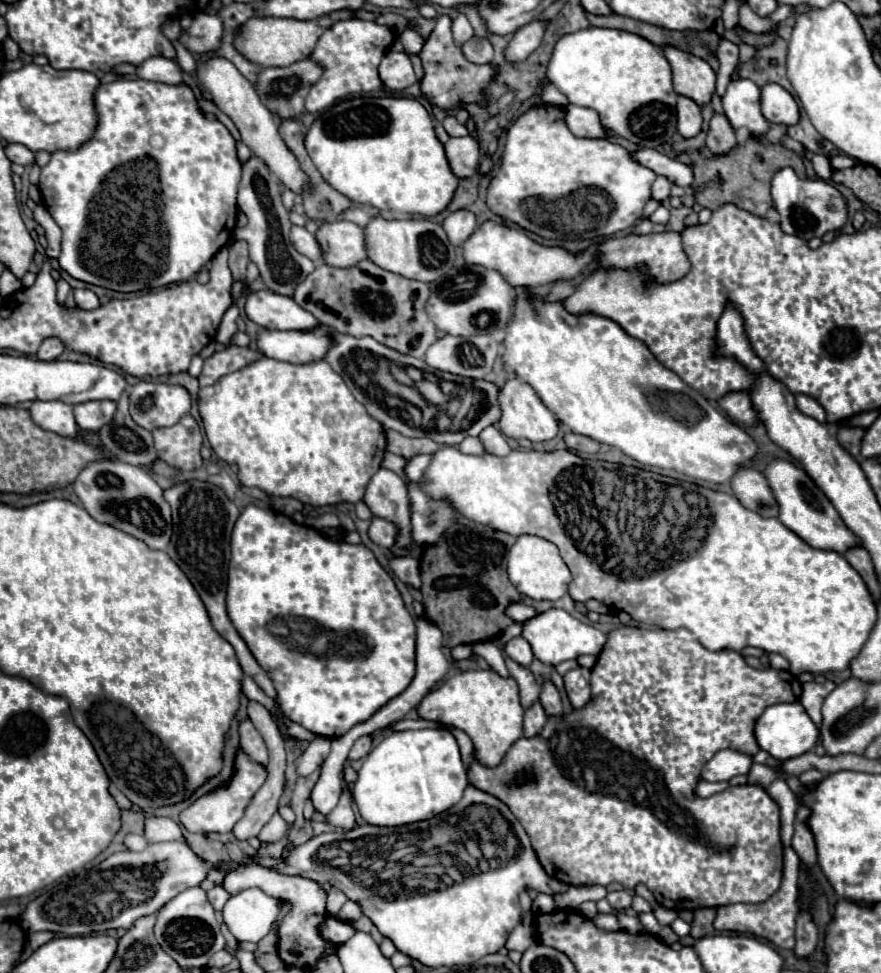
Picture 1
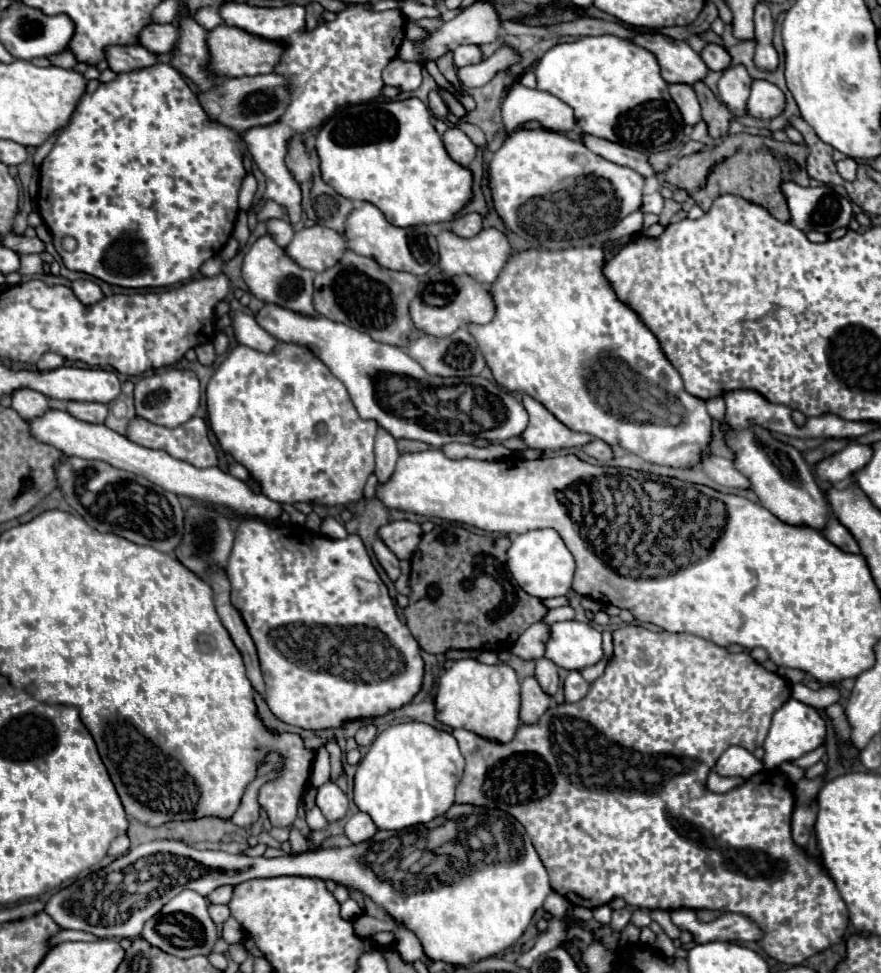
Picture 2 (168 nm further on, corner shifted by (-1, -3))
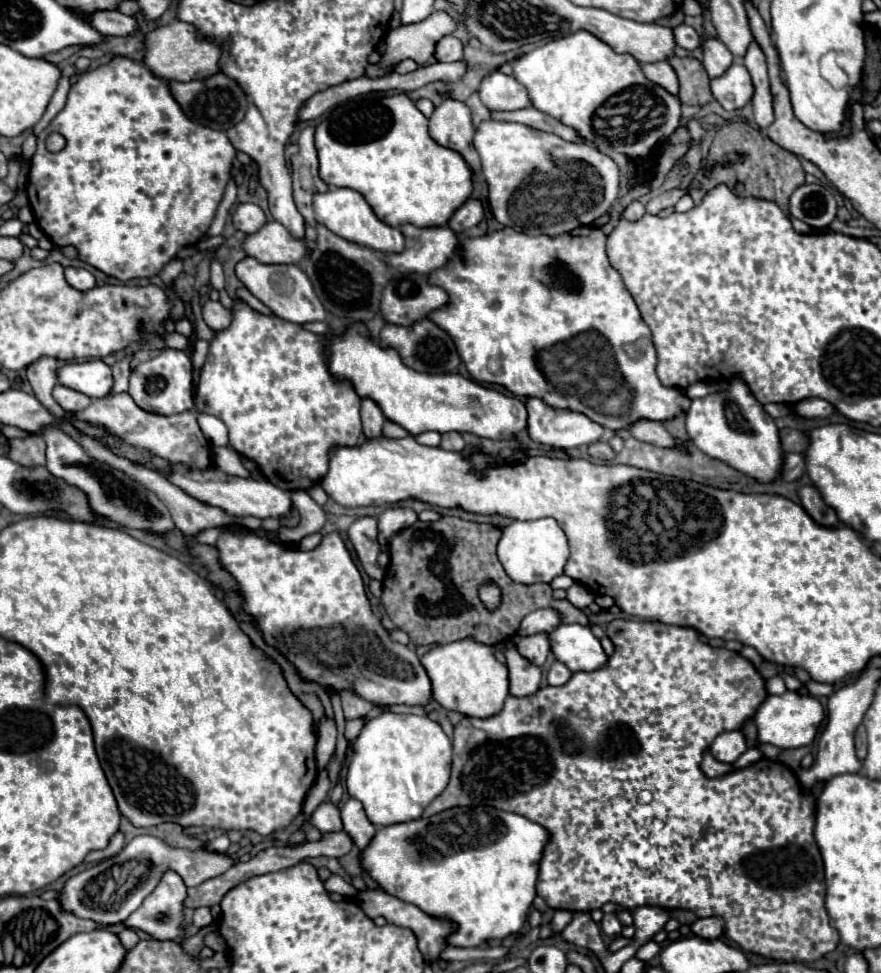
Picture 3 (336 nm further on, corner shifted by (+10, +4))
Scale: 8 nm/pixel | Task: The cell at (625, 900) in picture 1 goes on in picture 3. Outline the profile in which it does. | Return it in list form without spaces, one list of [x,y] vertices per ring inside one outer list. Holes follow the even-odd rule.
[[[605,914],[603,920],[601,920],[601,930],[607,934],[607,936],[613,936],[613,934],[619,934],[621,932],[621,922],[617,920],[615,914]]]

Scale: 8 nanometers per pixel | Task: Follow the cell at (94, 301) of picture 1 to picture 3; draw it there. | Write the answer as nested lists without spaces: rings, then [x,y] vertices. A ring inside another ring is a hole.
[[[65,268],[65,278],[77,290],[95,288],[95,276],[85,268]]]

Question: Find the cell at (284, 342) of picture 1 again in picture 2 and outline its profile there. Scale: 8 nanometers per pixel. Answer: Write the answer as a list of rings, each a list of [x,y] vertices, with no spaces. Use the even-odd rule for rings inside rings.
[[[236,313],[234,317],[234,329],[236,329],[236,339],[238,343],[246,345],[246,347],[252,347],[256,351],[262,351],[262,353],[270,353],[276,349],[278,341],[266,333],[256,321],[252,315],[246,315],[246,313]]]

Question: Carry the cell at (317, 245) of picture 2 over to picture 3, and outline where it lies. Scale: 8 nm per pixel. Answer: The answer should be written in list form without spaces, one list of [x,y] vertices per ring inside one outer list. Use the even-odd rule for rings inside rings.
[[[267,222],[241,242],[247,256],[263,264],[295,264],[307,252],[305,240],[295,240],[279,222]]]

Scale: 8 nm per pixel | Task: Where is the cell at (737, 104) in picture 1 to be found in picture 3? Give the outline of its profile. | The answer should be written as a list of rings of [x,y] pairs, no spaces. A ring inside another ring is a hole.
[[[719,38],[705,40],[701,48],[703,48],[703,66],[709,78],[721,76],[733,64],[733,54],[727,50],[727,46]]]

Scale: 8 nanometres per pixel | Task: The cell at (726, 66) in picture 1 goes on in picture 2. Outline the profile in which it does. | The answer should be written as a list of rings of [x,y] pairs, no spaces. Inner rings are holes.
[[[706,45],[702,51],[702,59],[712,71],[722,71],[732,65],[732,57],[722,45]]]

